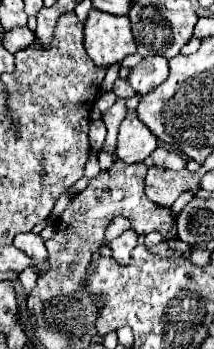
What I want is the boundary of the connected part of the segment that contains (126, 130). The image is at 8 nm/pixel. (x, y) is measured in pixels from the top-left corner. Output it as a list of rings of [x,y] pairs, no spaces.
[[[135,109],[127,111],[127,117],[119,125],[117,135],[117,157],[119,161],[131,165],[143,161],[157,149],[157,137],[137,119]]]

